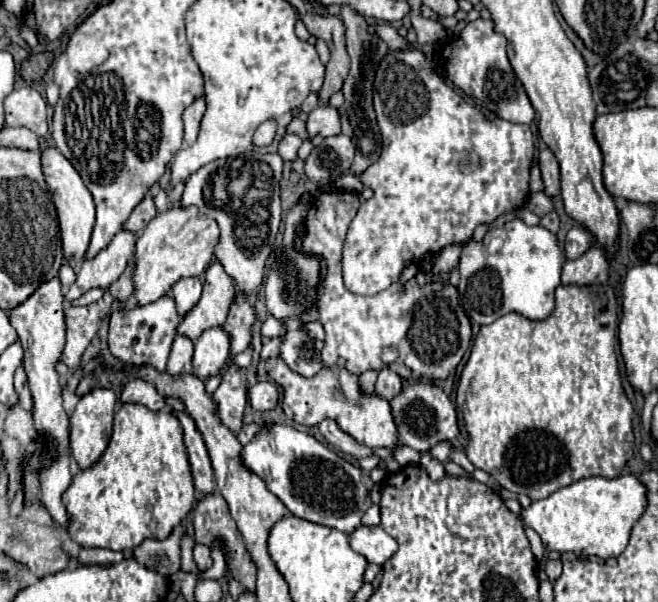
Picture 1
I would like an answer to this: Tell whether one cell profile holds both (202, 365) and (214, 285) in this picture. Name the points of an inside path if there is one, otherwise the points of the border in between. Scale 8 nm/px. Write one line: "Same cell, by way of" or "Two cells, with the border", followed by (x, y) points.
Two cells, with the border (194, 343), (199, 339), (199, 336), (201, 336), (201, 334), (203, 334), (205, 330), (208, 330), (209, 328), (214, 328), (215, 326), (223, 325)

